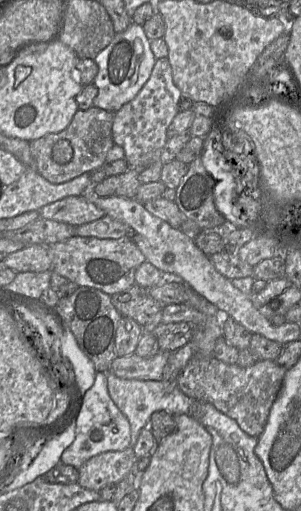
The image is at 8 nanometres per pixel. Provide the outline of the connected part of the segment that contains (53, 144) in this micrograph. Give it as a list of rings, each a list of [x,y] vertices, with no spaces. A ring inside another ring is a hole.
[[[94,106],[87,110],[78,109],[63,131],[29,141],[36,172],[50,183],[62,184],[100,169],[105,164],[108,151],[114,145],[111,133],[113,117],[114,113]]]

